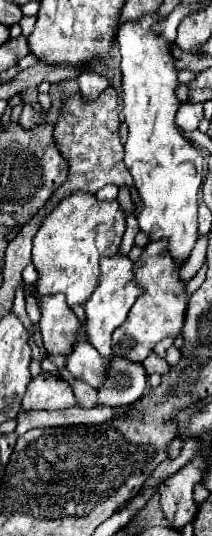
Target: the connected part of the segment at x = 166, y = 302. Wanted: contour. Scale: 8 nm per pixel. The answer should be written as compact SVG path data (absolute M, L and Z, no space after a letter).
M165 240L149 242L143 248L141 258L133 266L133 278L137 286L143 288L143 294L137 298L127 320L113 332L113 352L127 356L129 360L143 362L151 354L157 342L161 342L167 336L181 334L185 322L187 294L185 294L185 284L179 280L177 262L167 254Z

